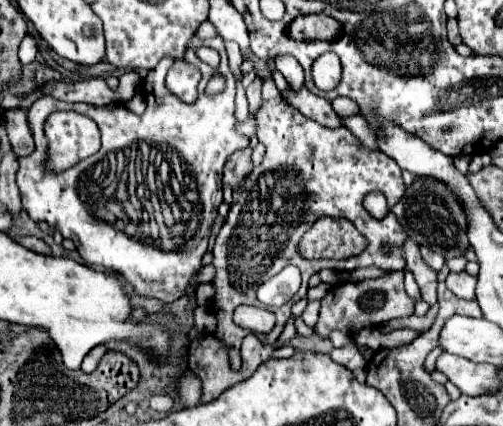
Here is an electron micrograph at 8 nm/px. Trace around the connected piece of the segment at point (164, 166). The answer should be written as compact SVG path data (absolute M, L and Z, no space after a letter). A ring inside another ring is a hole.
M194 37L194 41L190 41L190 49L186 49L186 53L184 53L184 61L190 63L190 65L194 65L194 67L198 67L198 69L202 71L202 81L200 81L200 85L198 85L198 99L196 99L196 103L184 103L184 101L178 99L174 93L168 91L168 87L166 87L166 73L168 73L168 69L174 65L174 59L172 59L172 57L164 57L164 59L150 71L150 73L152 73L152 95L150 95L152 99L148 99L148 107L146 107L146 111L142 113L142 117L136 115L136 113L132 113L126 105L120 105L120 103L118 103L118 105L116 105L116 103L110 103L110 105L98 107L98 105L90 105L90 103L66 103L66 101L58 101L58 99L54 99L54 97L42 97L42 99L34 101L32 107L28 109L28 127L30 127L30 131L32 131L32 137L34 137L34 139L40 139L40 143L36 145L36 151L34 151L32 155L28 155L28 157L18 157L18 165L20 165L20 167L18 167L18 173L16 173L16 183L18 183L20 195L22 195L22 207L24 207L24 211L30 215L32 221L36 221L36 223L38 223L38 221L46 221L52 229L60 231L64 239L72 239L72 241L76 243L76 251L80 253L80 257L84 259L84 263L112 269L112 271L120 273L120 275L126 279L126 283L134 289L134 293L144 295L144 297L156 297L156 299L160 299L160 301L164 301L164 303L172 303L172 301L176 301L178 297L182 297L182 295L186 293L188 283L192 281L192 275L200 269L200 265L202 265L200 259L202 259L202 255L204 255L206 249L208 249L210 229L212 229L212 223L214 223L214 219L216 219L216 215L218 215L218 207L220 207L220 203L222 203L222 169L224 169L224 163L228 161L228 157L230 157L236 149L242 149L242 147L246 147L246 145L250 143L248 137L244 137L244 135L240 135L240 133L234 131L234 127L236 127L236 117L234 117L234 93L236 93L236 91L234 91L234 75L232 75L232 71L230 71L230 67L228 67L228 55L226 55L226 49L224 49L222 39L216 37L216 39L200 41L198 37ZM202 45L204 45L204 47L212 47L212 49L216 49L216 51L220 53L220 67L218 67L218 69L212 69L210 65L206 65L204 61L200 61L200 59L196 57L196 49L202 47ZM214 73L222 73L222 75L226 77L226 89L224 89L222 93L210 97L210 95L204 93L204 87L206 87L208 79L210 79ZM54 111L78 111L78 113L82 113L82 115L88 115L90 119L94 119L94 121L98 123L100 133L102 133L102 147L100 147L100 151L94 153L92 157L88 157L86 161L80 161L78 165L74 165L74 169L68 169L66 173L42 173L42 149L46 149L46 137L44 137L44 133L42 133L42 125L44 125L46 117L48 117L50 113L54 113Z

